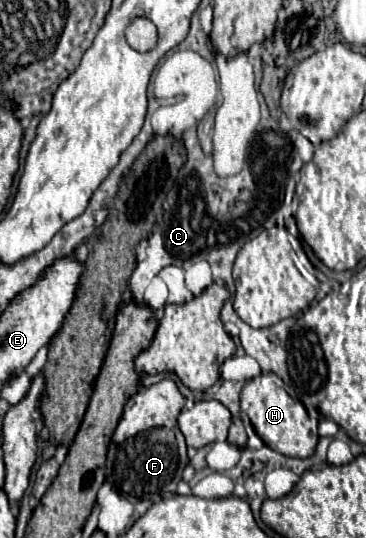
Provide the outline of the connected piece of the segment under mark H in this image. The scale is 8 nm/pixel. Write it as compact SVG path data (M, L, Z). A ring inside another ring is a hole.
M262 373L254 379L250 379L244 389L242 389L242 395L240 395L240 405L242 405L242 411L250 417L256 433L260 435L260 439L274 451L282 453L282 455L288 455L288 457L310 457L316 449L316 443L318 443L318 431L316 431L316 423L308 417L306 406L300 403L297 398L292 398L286 389L284 389L284 383L278 375L274 373Z

